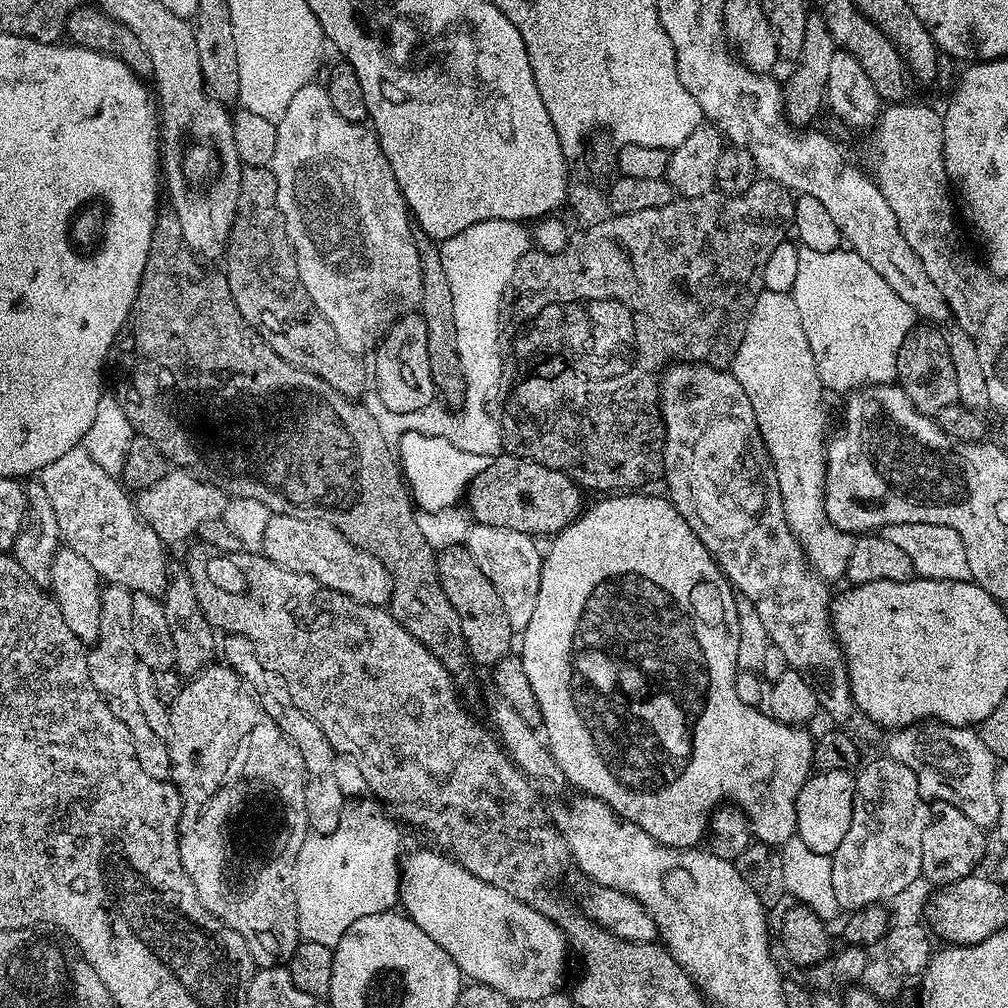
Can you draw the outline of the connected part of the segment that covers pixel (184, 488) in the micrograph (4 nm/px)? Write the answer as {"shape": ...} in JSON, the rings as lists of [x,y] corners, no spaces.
{"shape":[[[169,470],[158,482],[139,489],[134,503],[140,517],[152,527],[154,534],[158,534],[161,542],[165,546],[172,546],[183,540],[191,541],[202,522],[221,519],[228,501],[225,492],[207,480],[187,470]]]}

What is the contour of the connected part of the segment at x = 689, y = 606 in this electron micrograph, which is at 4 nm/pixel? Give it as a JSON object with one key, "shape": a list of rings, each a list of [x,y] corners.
{"shape":[[[608,494],[608,495],[605,495],[605,496],[604,496],[604,497],[603,497],[603,498],[600,498],[600,499],[597,499],[597,500],[600,500],[600,501],[598,501],[598,502],[597,502],[597,504],[596,504],[596,505],[594,505],[594,506],[593,506],[593,508],[588,508],[588,507],[585,507],[585,508],[584,508],[584,509],[583,509],[583,511],[581,511],[581,513],[580,513],[580,515],[579,515],[579,516],[577,516],[577,517],[576,517],[576,520],[575,520],[575,521],[574,521],[574,522],[573,522],[573,523],[572,523],[572,524],[567,524],[567,525],[566,525],[566,526],[565,526],[565,528],[563,528],[563,529],[562,529],[562,530],[561,530],[561,531],[560,531],[560,532],[558,532],[558,533],[556,533],[556,535],[555,535],[555,536],[553,536],[553,537],[551,537],[551,540],[550,540],[550,543],[549,543],[549,544],[552,544],[552,545],[550,545],[550,546],[549,546],[549,548],[546,548],[546,551],[545,551],[545,552],[544,552],[544,553],[543,553],[543,557],[544,557],[544,565],[543,565],[543,566],[542,566],[542,582],[541,582],[541,583],[540,583],[540,585],[539,585],[539,586],[538,586],[538,603],[537,603],[537,605],[535,605],[535,606],[534,606],[534,614],[533,614],[533,615],[532,615],[532,617],[531,617],[531,618],[530,618],[530,626],[526,626],[526,627],[525,627],[525,628],[524,628],[524,631],[523,631],[523,633],[522,633],[522,639],[524,639],[524,641],[522,641],[522,642],[521,642],[521,644],[520,644],[520,641],[519,641],[519,644],[518,644],[518,655],[519,655],[519,658],[520,658],[520,661],[521,661],[521,662],[522,662],[522,666],[526,666],[526,678],[530,678],[530,687],[532,687],[532,688],[533,688],[533,690],[534,690],[534,698],[538,698],[538,706],[539,706],[539,707],[540,707],[540,709],[541,709],[541,710],[542,710],[542,736],[543,736],[543,739],[544,739],[544,740],[545,740],[545,741],[546,741],[546,743],[547,743],[547,745],[548,745],[548,752],[549,752],[549,753],[550,753],[550,754],[551,754],[551,755],[552,755],[552,757],[553,757],[553,758],[554,758],[554,762],[555,762],[555,763],[556,763],[556,770],[557,770],[557,773],[559,773],[559,775],[560,775],[560,776],[561,776],[561,777],[562,777],[562,776],[563,776],[563,775],[564,775],[564,776],[565,776],[565,778],[566,778],[566,779],[568,779],[568,780],[569,780],[569,782],[570,782],[570,783],[572,783],[572,784],[573,784],[573,786],[574,786],[574,787],[576,787],[576,789],[575,789],[575,791],[576,791],[576,792],[577,792],[577,793],[580,793],[580,794],[583,794],[583,795],[586,795],[586,796],[593,796],[593,797],[594,797],[594,798],[598,798],[598,799],[599,799],[599,800],[601,800],[601,801],[602,801],[602,802],[606,802],[606,806],[610,806],[610,810],[614,810],[614,811],[615,811],[615,812],[616,812],[616,813],[618,813],[618,814],[619,814],[619,816],[621,816],[621,817],[622,817],[622,818],[626,818],[626,819],[627,819],[627,820],[629,820],[629,821],[630,821],[630,822],[634,822],[634,826],[642,826],[642,830],[646,830],[646,834],[650,834],[650,838],[654,838],[654,839],[655,839],[655,840],[656,840],[656,841],[658,841],[658,843],[659,843],[659,844],[664,844],[664,845],[665,845],[665,846],[666,846],[666,847],[667,847],[667,848],[695,848],[695,847],[697,847],[697,845],[699,845],[699,844],[700,844],[700,843],[701,843],[701,841],[703,841],[703,840],[704,840],[704,839],[705,839],[705,836],[706,836],[706,833],[707,833],[707,830],[708,830],[708,819],[710,819],[710,817],[712,817],[712,813],[713,813],[713,812],[715,812],[715,811],[716,811],[716,809],[717,809],[717,808],[719,808],[719,807],[721,807],[721,805],[723,805],[723,804],[724,804],[724,803],[725,803],[725,802],[731,802],[731,803],[732,803],[732,804],[733,804],[733,805],[735,805],[735,807],[737,807],[737,808],[741,808],[741,810],[742,810],[742,811],[744,811],[744,813],[745,813],[745,814],[746,814],[746,818],[747,818],[747,819],[748,819],[748,821],[749,821],[749,822],[750,822],[750,826],[751,826],[751,827],[752,827],[752,834],[753,834],[753,837],[755,837],[755,839],[756,839],[756,840],[757,840],[757,841],[759,841],[759,843],[761,843],[761,844],[771,844],[771,845],[773,845],[773,846],[783,846],[783,845],[784,845],[784,844],[785,844],[785,843],[786,843],[786,842],[787,842],[787,841],[788,841],[788,840],[790,840],[790,839],[793,839],[793,837],[795,837],[795,836],[796,836],[796,799],[797,799],[797,798],[798,798],[798,794],[799,794],[799,793],[800,793],[800,791],[801,791],[801,790],[802,790],[802,786],[803,786],[803,785],[804,785],[804,784],[805,784],[805,783],[806,783],[806,782],[807,782],[807,781],[808,781],[808,777],[809,777],[809,776],[811,776],[811,775],[812,775],[812,773],[813,773],[813,771],[814,771],[814,765],[813,765],[813,762],[812,762],[812,745],[813,745],[813,743],[814,743],[814,736],[813,736],[813,733],[811,733],[811,734],[810,734],[810,733],[808,733],[808,732],[807,732],[807,731],[808,731],[808,730],[809,730],[809,729],[808,729],[808,728],[807,728],[807,727],[804,727],[804,726],[797,726],[797,725],[795,725],[795,724],[783,724],[783,723],[782,723],[782,722],[778,722],[778,721],[777,721],[777,720],[776,720],[776,719],[774,719],[774,717],[773,717],[773,716],[769,716],[769,715],[768,715],[768,713],[767,713],[767,711],[764,711],[764,710],[761,710],[761,709],[760,709],[760,708],[759,708],[759,707],[757,707],[757,705],[754,705],[754,704],[747,704],[747,703],[746,703],[746,702],[742,702],[742,698],[738,698],[738,690],[737,690],[737,689],[736,689],[736,674],[737,674],[737,671],[738,671],[738,665],[737,665],[737,663],[736,663],[736,659],[737,659],[737,658],[738,658],[738,638],[739,638],[739,637],[740,637],[740,623],[739,623],[739,622],[738,622],[738,610],[737,610],[737,609],[736,609],[736,605],[737,605],[737,603],[738,603],[738,596],[737,596],[737,593],[736,593],[736,592],[735,592],[735,591],[734,591],[734,589],[733,589],[733,587],[732,587],[732,585],[731,585],[731,584],[729,584],[729,583],[728,583],[728,578],[727,578],[727,576],[725,576],[725,575],[724,575],[724,571],[722,571],[722,569],[721,569],[721,568],[720,568],[720,567],[718,567],[718,565],[717,565],[717,564],[716,564],[716,559],[714,559],[714,557],[712,557],[712,556],[711,556],[711,554],[709,554],[709,552],[708,552],[708,551],[707,551],[707,550],[706,550],[706,546],[705,546],[705,545],[704,545],[704,543],[703,543],[703,542],[702,542],[702,541],[701,541],[701,540],[700,540],[700,539],[699,539],[699,538],[698,538],[698,534],[694,534],[694,530],[693,530],[693,529],[692,529],[692,528],[691,528],[691,527],[690,527],[690,525],[688,525],[688,523],[687,523],[687,522],[686,522],[686,518],[682,518],[682,514],[678,514],[678,510],[677,510],[677,509],[676,509],[676,507],[675,507],[675,506],[674,506],[674,505],[672,505],[672,501],[671,501],[671,500],[669,500],[669,499],[667,499],[667,498],[665,498],[665,497],[664,497],[664,496],[663,496],[663,495],[660,495],[660,496],[661,496],[661,497],[660,497],[660,496],[644,496],[644,495],[648,495],[648,494]]]}

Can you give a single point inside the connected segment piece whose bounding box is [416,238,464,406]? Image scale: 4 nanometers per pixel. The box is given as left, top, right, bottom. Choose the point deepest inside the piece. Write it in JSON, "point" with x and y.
{"point":[436,307]}

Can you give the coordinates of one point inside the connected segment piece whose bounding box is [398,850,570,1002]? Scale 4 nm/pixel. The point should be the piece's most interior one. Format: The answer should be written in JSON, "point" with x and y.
{"point":[497,940]}

